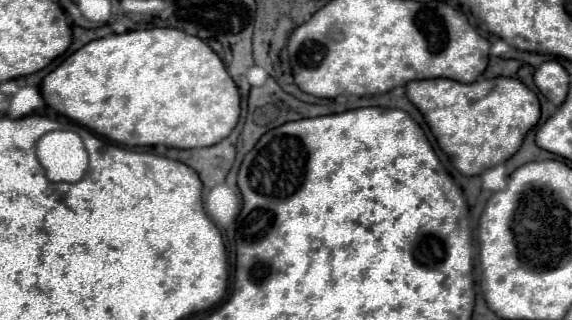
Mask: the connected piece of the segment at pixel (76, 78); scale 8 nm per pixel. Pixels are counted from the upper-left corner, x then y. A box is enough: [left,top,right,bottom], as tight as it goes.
[41,28,239,146]

